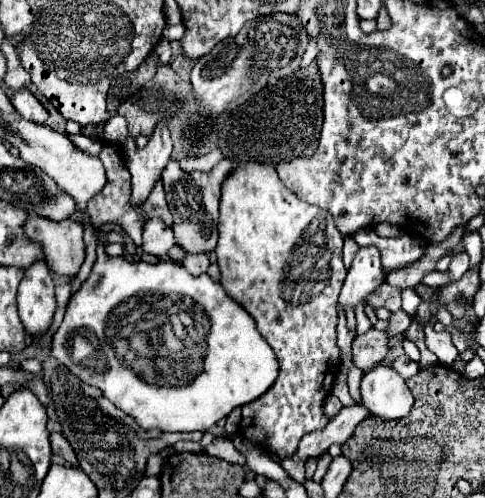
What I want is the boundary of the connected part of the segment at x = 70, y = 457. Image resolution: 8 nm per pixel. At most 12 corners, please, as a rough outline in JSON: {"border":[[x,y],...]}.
{"border":[[51,433],[53,453],[79,469],[77,455],[63,433]]}

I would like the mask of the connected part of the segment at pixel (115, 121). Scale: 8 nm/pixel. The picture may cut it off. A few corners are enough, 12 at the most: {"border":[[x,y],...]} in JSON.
{"border":[[121,115],[105,123],[103,139],[121,145],[127,123]]}

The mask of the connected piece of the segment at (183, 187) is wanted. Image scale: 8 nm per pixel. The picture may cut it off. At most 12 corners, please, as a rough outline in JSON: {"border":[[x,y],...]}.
{"border":[[173,159],[163,185],[177,245],[217,245],[225,159],[211,171],[183,171]]}

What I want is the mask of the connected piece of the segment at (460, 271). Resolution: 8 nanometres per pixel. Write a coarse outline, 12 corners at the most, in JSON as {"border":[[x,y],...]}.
{"border":[[457,253],[449,265],[453,279],[469,271],[469,255]]}

